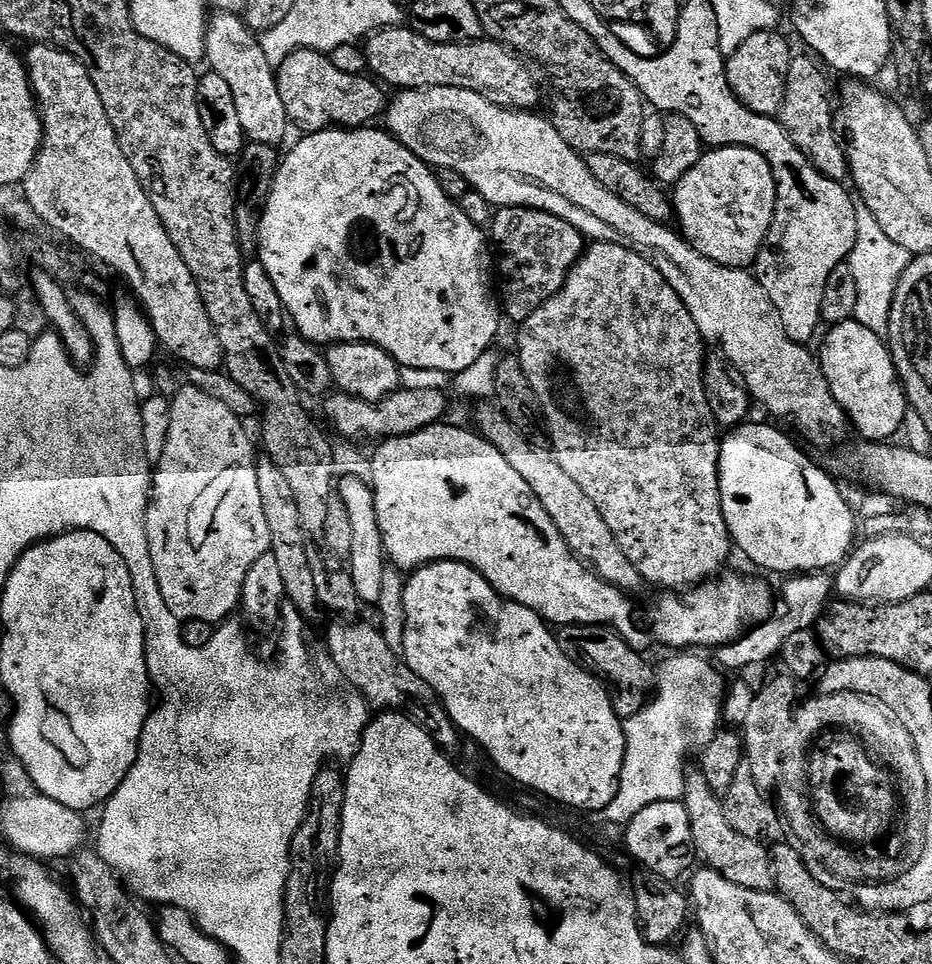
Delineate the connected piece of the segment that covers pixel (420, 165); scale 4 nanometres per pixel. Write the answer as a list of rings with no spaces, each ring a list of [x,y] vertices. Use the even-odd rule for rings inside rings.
[[[339,126],[329,128],[327,132],[314,132],[311,134],[301,135],[300,141],[289,150],[280,161],[280,169],[276,175],[276,181],[272,187],[272,193],[268,199],[268,204],[264,207],[264,217],[262,218],[262,226],[260,227],[260,247],[258,249],[258,259],[262,266],[266,266],[266,274],[270,274],[270,282],[274,282],[274,290],[278,290],[278,298],[282,298],[282,306],[286,313],[287,319],[290,321],[299,335],[307,338],[312,344],[317,346],[331,346],[334,344],[359,344],[367,342],[378,346],[382,350],[386,350],[396,359],[397,364],[401,368],[404,367],[421,367],[422,370],[440,370],[449,374],[455,374],[466,370],[468,366],[473,366],[474,362],[481,358],[484,352],[489,351],[493,347],[492,343],[496,340],[496,335],[500,332],[500,320],[502,321],[502,308],[498,303],[497,293],[488,285],[488,276],[484,273],[484,244],[486,248],[486,236],[482,233],[481,225],[470,222],[470,218],[466,218],[466,214],[462,214],[459,203],[451,200],[446,194],[442,194],[442,186],[438,186],[438,178],[436,172],[422,158],[418,158],[406,146],[402,146],[402,142],[398,142],[383,127],[365,126],[363,128],[353,128],[345,130]]]

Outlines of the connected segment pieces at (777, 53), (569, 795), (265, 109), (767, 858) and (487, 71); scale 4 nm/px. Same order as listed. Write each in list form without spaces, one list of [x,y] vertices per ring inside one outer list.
[[[780,30],[750,34],[732,56],[727,57],[724,73],[730,82],[730,90],[754,114],[775,117],[779,113],[786,94],[786,78],[790,74],[790,62],[794,49],[788,45]]]
[[[443,560],[437,564],[427,564],[426,567],[418,568],[411,573],[404,582],[404,609],[406,610],[404,651],[402,653],[404,660],[410,666],[410,670],[418,674],[418,678],[426,681],[440,695],[440,701],[447,708],[448,715],[451,716],[456,727],[467,739],[469,736],[470,739],[477,740],[484,747],[485,754],[496,763],[498,771],[505,772],[514,783],[529,788],[527,790],[529,793],[539,794],[544,798],[549,796],[550,799],[557,800],[558,803],[565,804],[568,808],[577,808],[580,812],[600,814],[603,813],[606,806],[610,806],[610,802],[614,802],[618,794],[626,754],[622,718],[614,710],[604,685],[589,672],[584,671],[580,665],[575,664],[560,649],[559,639],[541,616],[534,614],[534,610],[518,602],[500,596],[494,590],[494,586],[490,586],[490,582],[482,578],[482,574],[475,572],[469,564],[463,564],[457,560]]]
[[[217,11],[209,19],[208,33],[204,35],[204,55],[207,67],[213,72],[222,74],[230,90],[234,90],[234,102],[238,106],[238,118],[242,122],[245,137],[253,144],[280,146],[288,128],[290,129],[290,121],[286,114],[286,106],[282,106],[282,94],[278,94],[274,65],[270,62],[270,58],[266,58],[257,33],[253,32],[237,13]]]
[[[699,770],[687,773],[682,803],[686,814],[690,814],[690,834],[695,855],[700,855],[707,867],[713,868],[738,886],[746,886],[746,890],[771,892],[775,889],[776,879],[769,849],[759,840],[742,838],[742,834],[738,834],[738,830],[726,822],[721,797],[710,790],[706,778]]]
[[[397,26],[373,32],[362,47],[368,72],[385,85],[393,84],[396,90],[434,86],[474,90],[474,94],[482,94],[490,103],[513,110],[535,109],[540,100],[540,84],[527,68],[529,65],[505,44],[491,38],[466,44],[439,44],[422,38],[411,26]]]

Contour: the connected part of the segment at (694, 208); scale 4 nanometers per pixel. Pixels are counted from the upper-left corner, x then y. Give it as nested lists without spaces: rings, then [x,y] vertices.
[[[713,148],[705,151],[701,158],[689,170],[680,181],[674,185],[674,216],[678,223],[678,231],[688,244],[694,250],[698,250],[698,254],[702,254],[706,258],[710,258],[710,262],[718,262],[722,266],[730,266],[731,268],[747,269],[749,266],[755,265],[756,255],[759,254],[764,239],[768,236],[768,231],[772,225],[774,218],[774,210],[776,209],[776,183],[774,182],[774,174],[770,170],[770,162],[766,162],[766,158],[762,158],[762,154],[758,154],[749,148]]]

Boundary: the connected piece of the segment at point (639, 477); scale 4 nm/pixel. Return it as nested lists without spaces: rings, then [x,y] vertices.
[[[593,243],[573,266],[562,290],[554,298],[550,298],[530,318],[519,325],[520,328],[520,365],[526,370],[526,378],[530,378],[530,386],[534,386],[536,397],[540,403],[543,423],[548,423],[548,432],[552,435],[551,451],[556,461],[582,486],[582,490],[598,506],[602,518],[610,526],[614,538],[618,538],[618,546],[626,553],[626,558],[638,566],[638,574],[649,585],[658,584],[662,590],[691,590],[713,577],[705,569],[708,564],[718,562],[727,565],[728,555],[734,552],[732,535],[728,532],[726,518],[722,514],[722,498],[720,497],[720,446],[722,429],[716,423],[714,414],[710,414],[710,402],[706,402],[706,386],[704,385],[704,362],[706,359],[706,341],[704,335],[694,326],[694,318],[690,318],[690,310],[674,294],[674,286],[658,274],[652,261],[640,256],[634,250],[623,248],[617,244]]]

